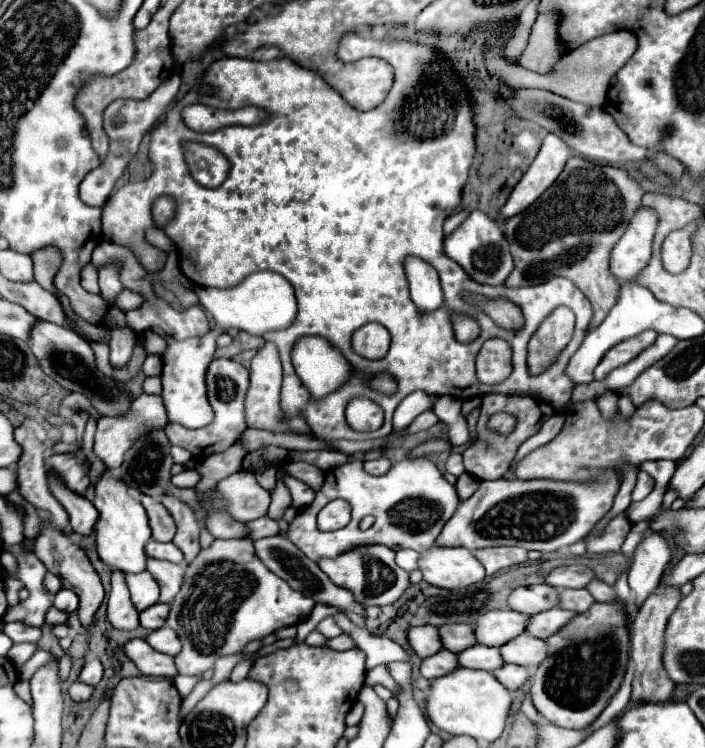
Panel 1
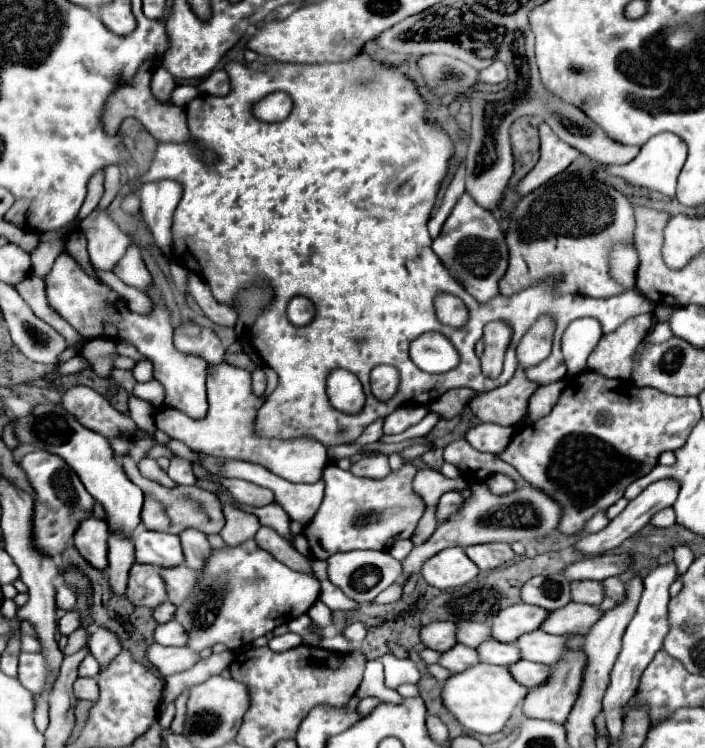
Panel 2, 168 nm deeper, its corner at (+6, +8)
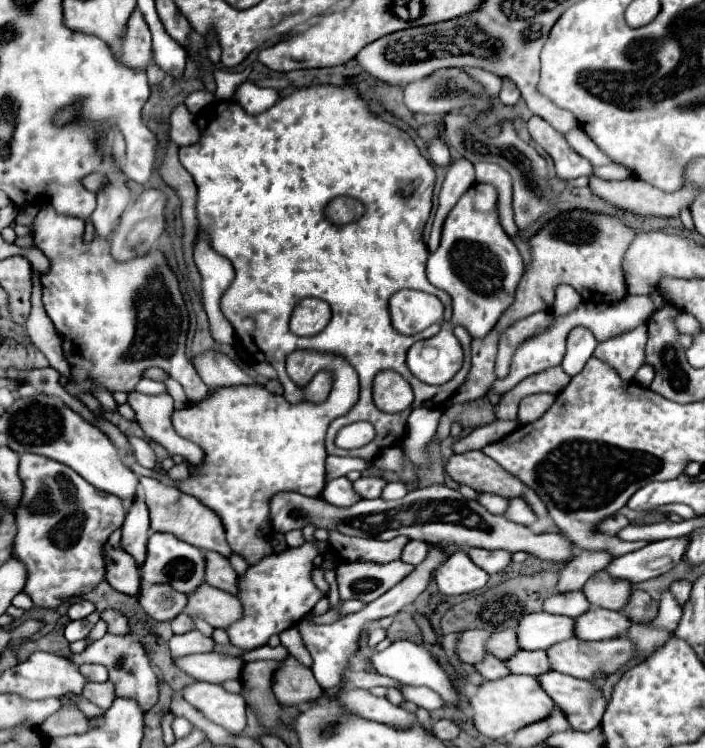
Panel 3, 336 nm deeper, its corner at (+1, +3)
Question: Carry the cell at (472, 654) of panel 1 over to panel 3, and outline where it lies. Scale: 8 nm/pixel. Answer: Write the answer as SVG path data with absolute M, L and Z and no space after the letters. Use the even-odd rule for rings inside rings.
M520 650L516 656L512 656L512 660L506 660L508 668L512 674L530 674L530 676L540 676L552 670L550 662L548 662L548 654L546 652L528 652L528 650Z

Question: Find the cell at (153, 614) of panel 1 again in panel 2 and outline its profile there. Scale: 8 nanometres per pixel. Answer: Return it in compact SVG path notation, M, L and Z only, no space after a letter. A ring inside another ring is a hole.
M165 601L165 603L161 603L159 607L153 609L153 619L157 623L167 623L173 617L173 613L175 613L175 605L169 603L169 601Z

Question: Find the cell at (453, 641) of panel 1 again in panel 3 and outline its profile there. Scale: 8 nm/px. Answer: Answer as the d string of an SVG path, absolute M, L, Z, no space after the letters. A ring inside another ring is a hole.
M494 632L488 640L488 650L490 654L502 658L502 660L508 660L510 656L514 656L516 652L520 652L522 648L518 646L518 640L516 640L516 632Z

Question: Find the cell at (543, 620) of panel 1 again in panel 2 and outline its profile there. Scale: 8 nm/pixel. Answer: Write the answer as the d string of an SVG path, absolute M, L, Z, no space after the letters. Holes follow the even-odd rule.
M569 601L565 607L549 611L541 629L551 635L569 635L569 633L587 633L593 623L601 617L601 611L593 605L583 605Z

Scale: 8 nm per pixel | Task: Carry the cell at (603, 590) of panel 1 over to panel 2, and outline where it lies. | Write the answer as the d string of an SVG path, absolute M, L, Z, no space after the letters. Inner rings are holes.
M609 577L609 579L603 579L601 585L603 585L605 599L603 599L603 603L599 605L599 609L601 609L601 611L609 611L609 609L613 609L617 603L623 601L625 583L621 583L617 577Z

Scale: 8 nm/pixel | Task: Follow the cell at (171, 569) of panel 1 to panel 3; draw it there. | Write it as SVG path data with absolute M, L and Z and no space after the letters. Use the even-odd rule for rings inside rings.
M202 584L196 590L196 596L188 596L186 612L192 618L202 618L210 626L224 630L242 618L244 608L236 596L228 596L228 592Z

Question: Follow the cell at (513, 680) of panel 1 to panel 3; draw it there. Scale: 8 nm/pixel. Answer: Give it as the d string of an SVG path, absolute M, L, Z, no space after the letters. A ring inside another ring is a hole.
M546 672L538 676L538 680L574 730L590 732L600 726L606 710L606 698L598 684L560 672Z

